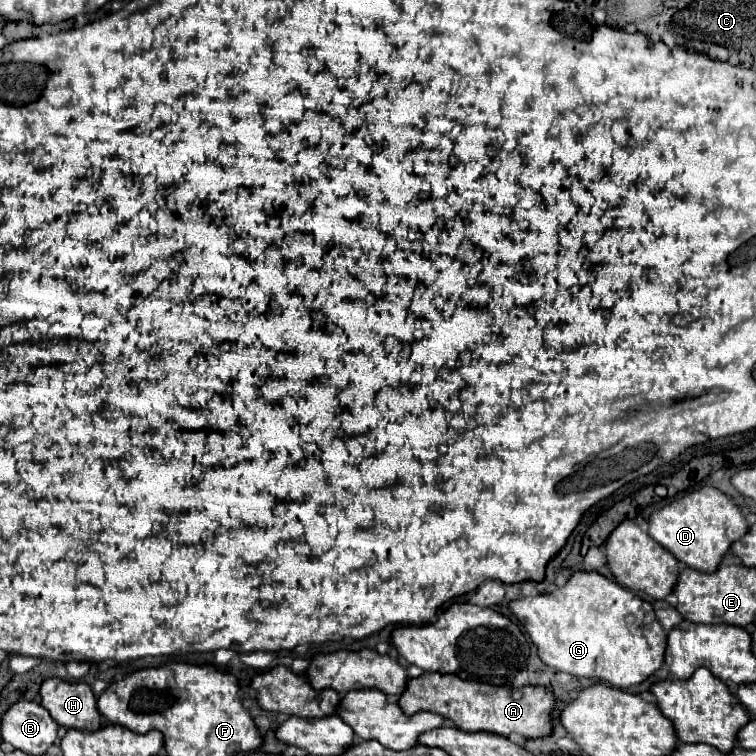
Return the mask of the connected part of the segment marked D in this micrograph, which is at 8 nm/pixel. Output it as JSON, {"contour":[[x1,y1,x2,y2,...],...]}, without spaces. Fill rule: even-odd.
{"contour":[[701,486,685,492,681,498,675,498,671,504,649,516,649,536,669,550,679,562,701,572,715,572,731,542,739,540,747,528,749,526,739,506,713,486]]}

